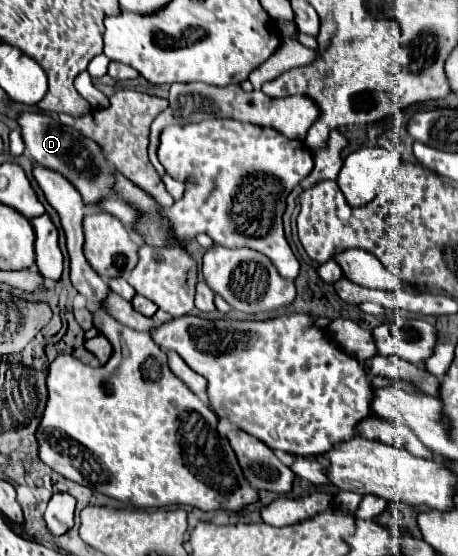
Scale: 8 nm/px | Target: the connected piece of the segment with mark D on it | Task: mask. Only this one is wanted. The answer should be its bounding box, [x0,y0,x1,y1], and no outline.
[16,113,114,205]

